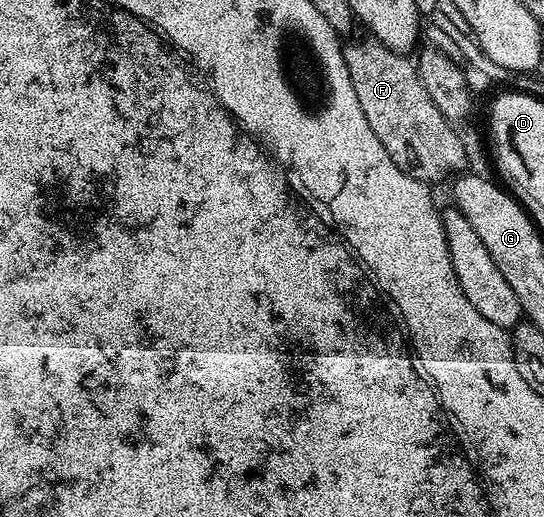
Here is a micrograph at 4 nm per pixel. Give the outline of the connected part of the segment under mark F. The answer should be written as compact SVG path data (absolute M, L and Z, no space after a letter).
M364 38L344 44L343 58L349 67L350 82L361 111L369 127L373 127L373 135L381 139L381 147L389 151L389 159L393 159L405 175L413 175L413 179L424 183L446 182L452 174L462 170L467 161L460 130L441 114L429 91L425 90L418 66L410 62L408 56L385 47L375 38Z

